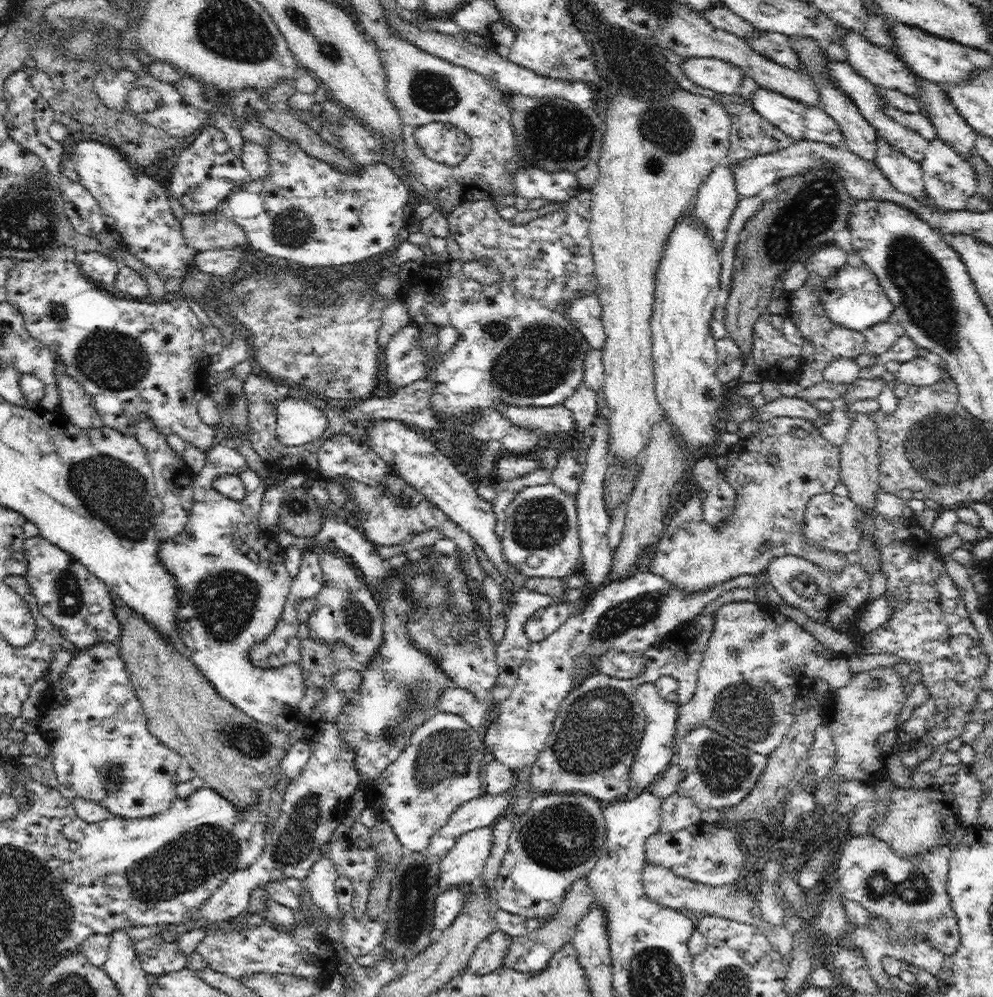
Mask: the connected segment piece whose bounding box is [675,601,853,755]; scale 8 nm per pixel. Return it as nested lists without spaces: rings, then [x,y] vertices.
[[[732,601],[723,604],[715,612],[714,630],[705,651],[697,672],[696,692],[690,702],[678,705],[676,743],[686,731],[706,725],[708,729],[758,754],[772,754],[794,722],[794,702],[813,687],[816,678],[828,682],[829,688],[833,690],[846,686],[853,676],[845,654],[831,652],[813,634],[765,601]]]

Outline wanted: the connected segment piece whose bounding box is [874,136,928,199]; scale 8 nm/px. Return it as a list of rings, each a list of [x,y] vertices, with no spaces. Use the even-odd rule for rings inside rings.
[[[877,136],[875,163],[886,179],[912,199],[928,197],[923,183],[921,164],[894,148],[886,139]]]

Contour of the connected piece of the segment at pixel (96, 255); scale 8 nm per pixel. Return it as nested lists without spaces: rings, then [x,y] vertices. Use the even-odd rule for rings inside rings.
[[[97,251],[77,252],[76,262],[89,280],[94,280],[96,284],[102,284],[106,288],[114,286],[120,264],[108,255]]]

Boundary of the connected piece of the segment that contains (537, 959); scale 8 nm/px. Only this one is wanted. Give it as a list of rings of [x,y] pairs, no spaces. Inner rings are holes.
[[[580,878],[577,882],[574,882],[560,904],[559,912],[548,922],[541,923],[536,931],[528,932],[528,934],[522,936],[510,936],[510,946],[508,946],[508,952],[504,956],[503,966],[526,974],[540,974],[548,966],[550,958],[564,946],[564,941],[571,927],[577,927],[584,914],[594,904],[592,894],[586,889],[586,880]]]

